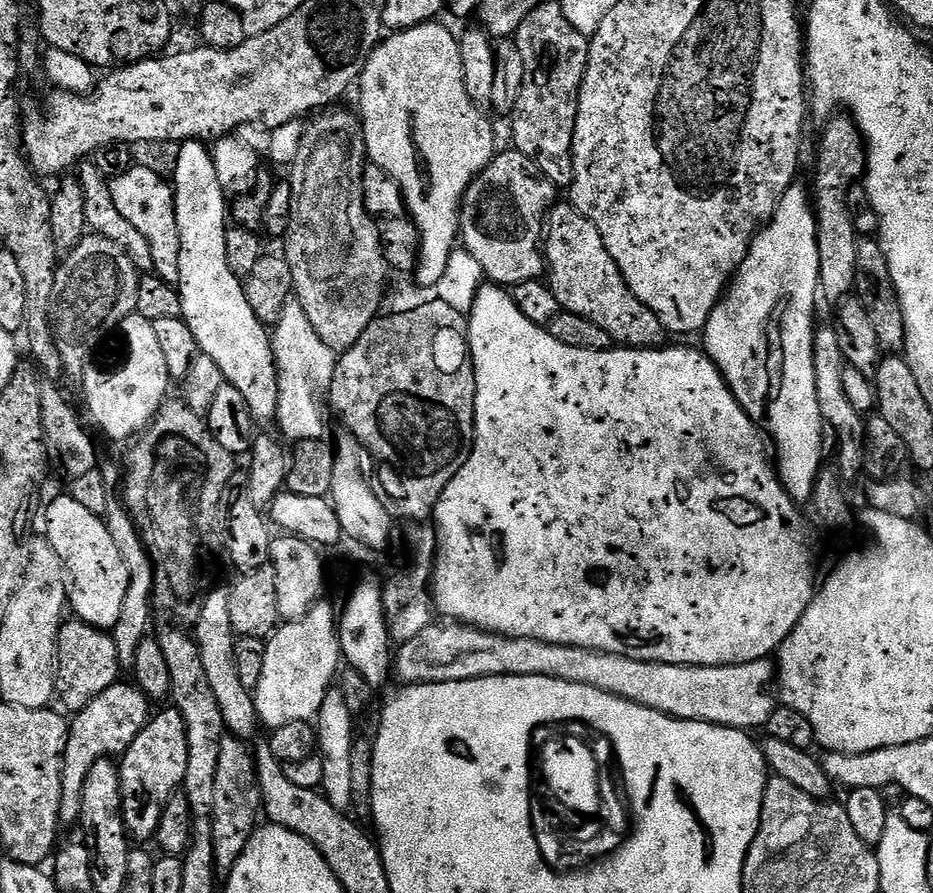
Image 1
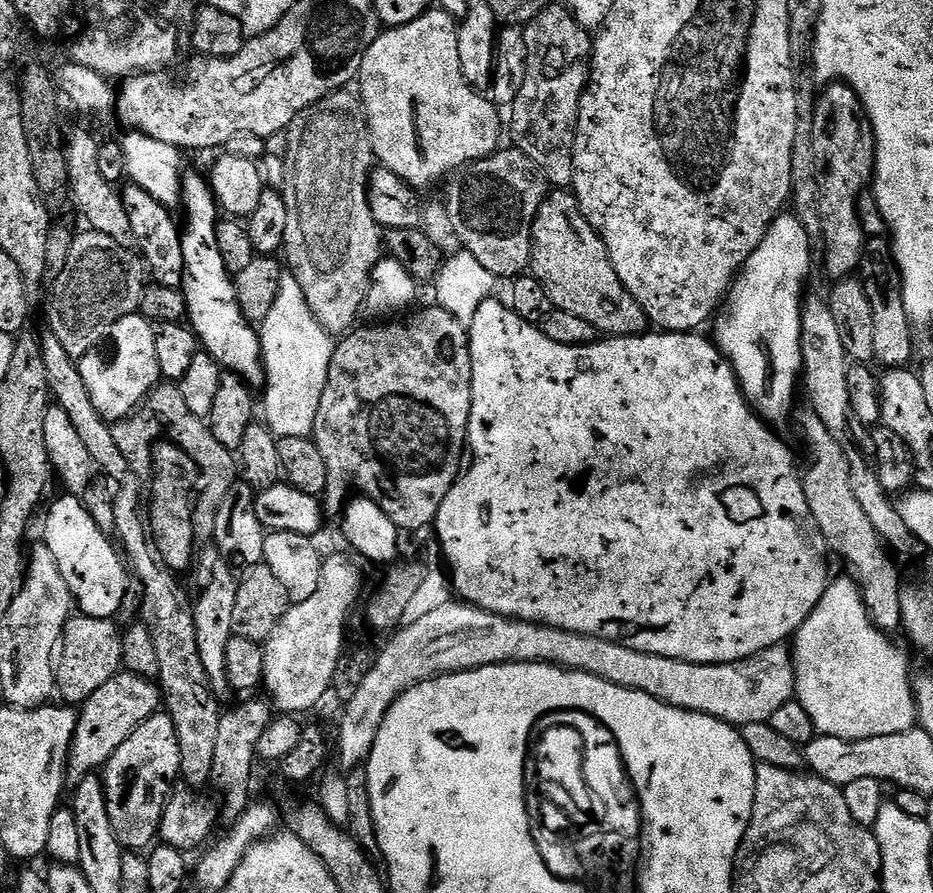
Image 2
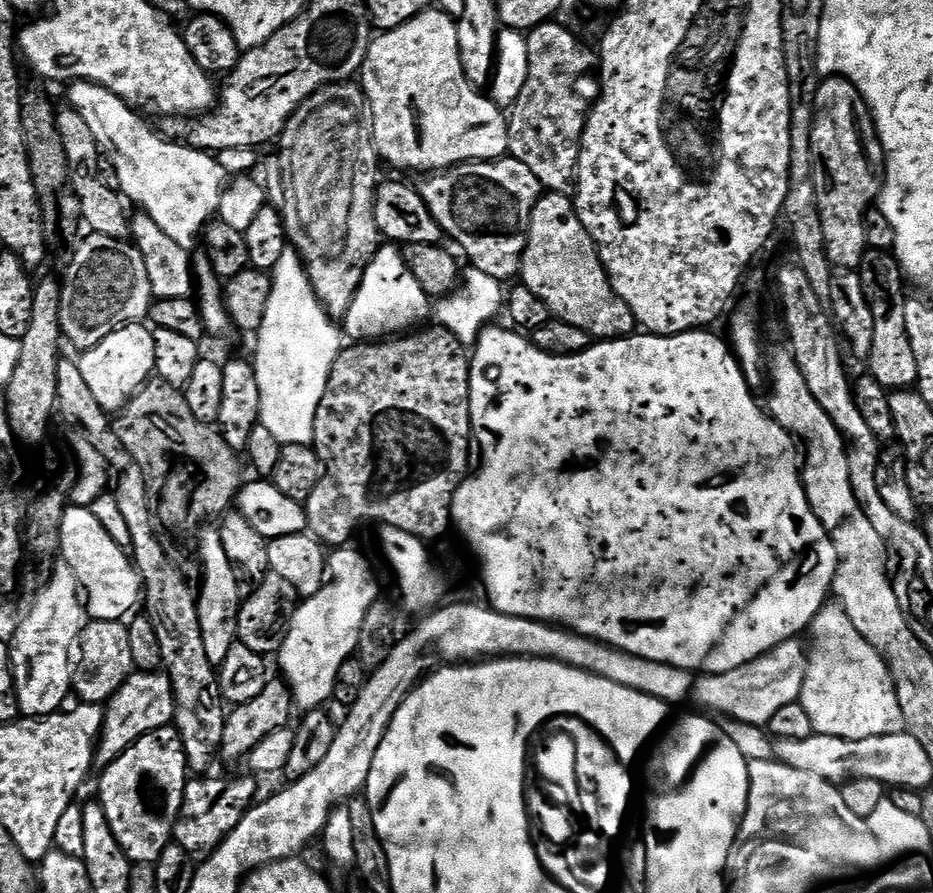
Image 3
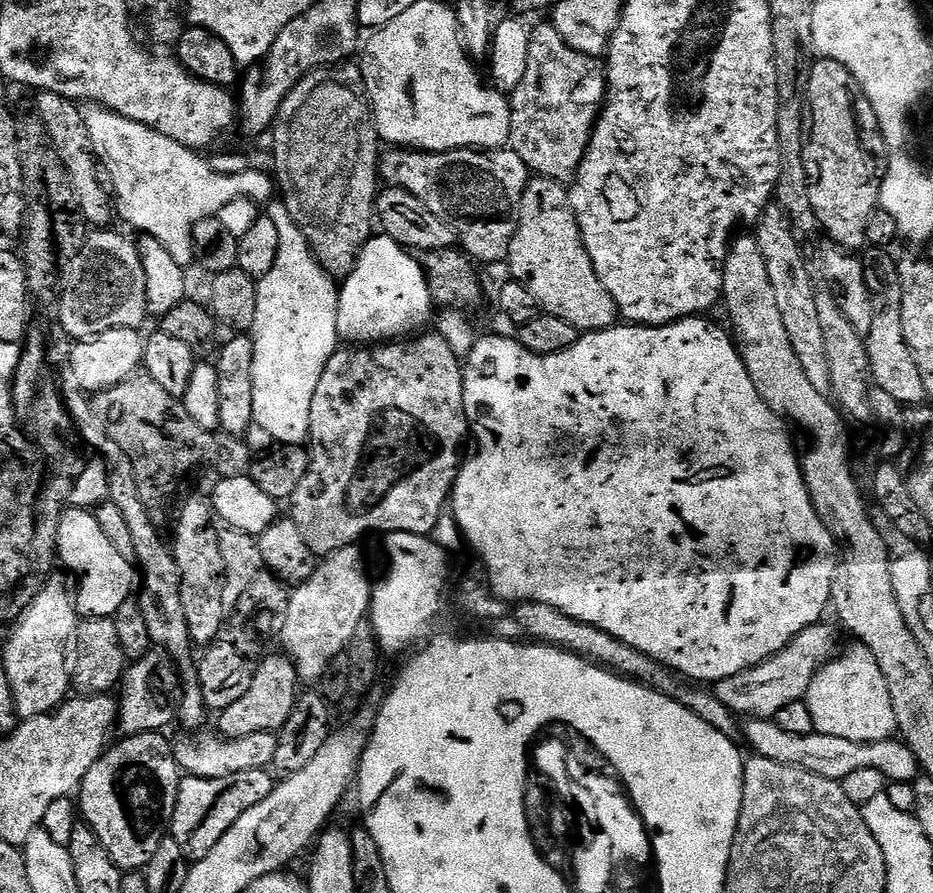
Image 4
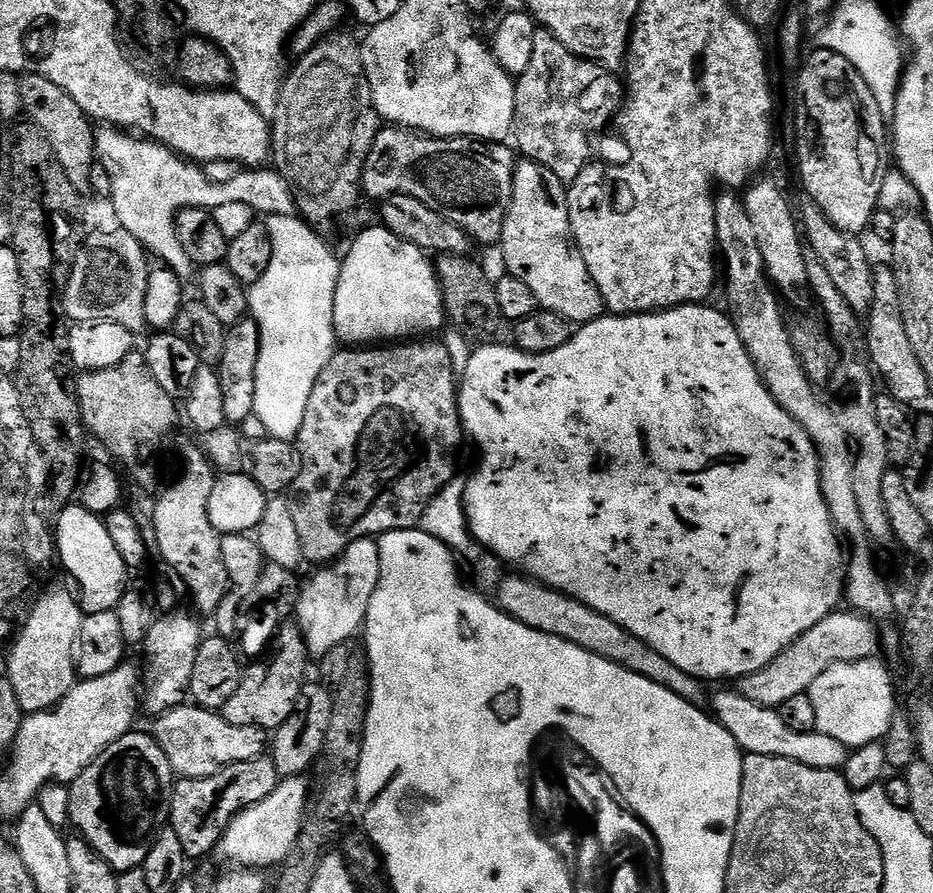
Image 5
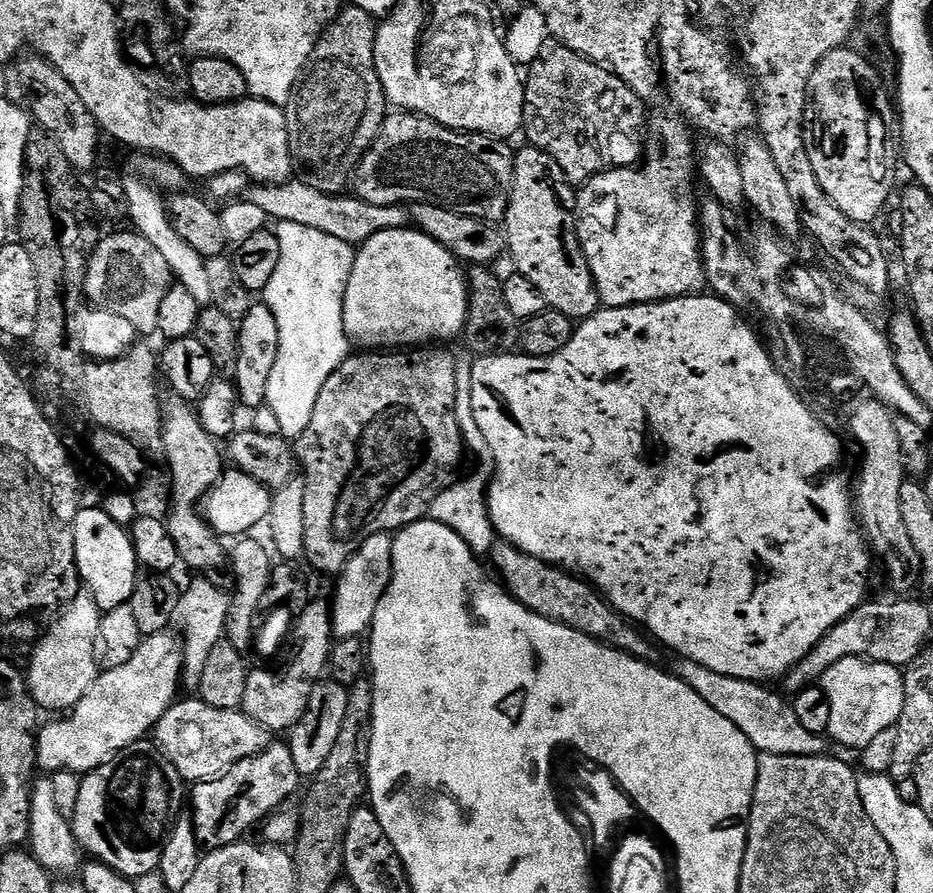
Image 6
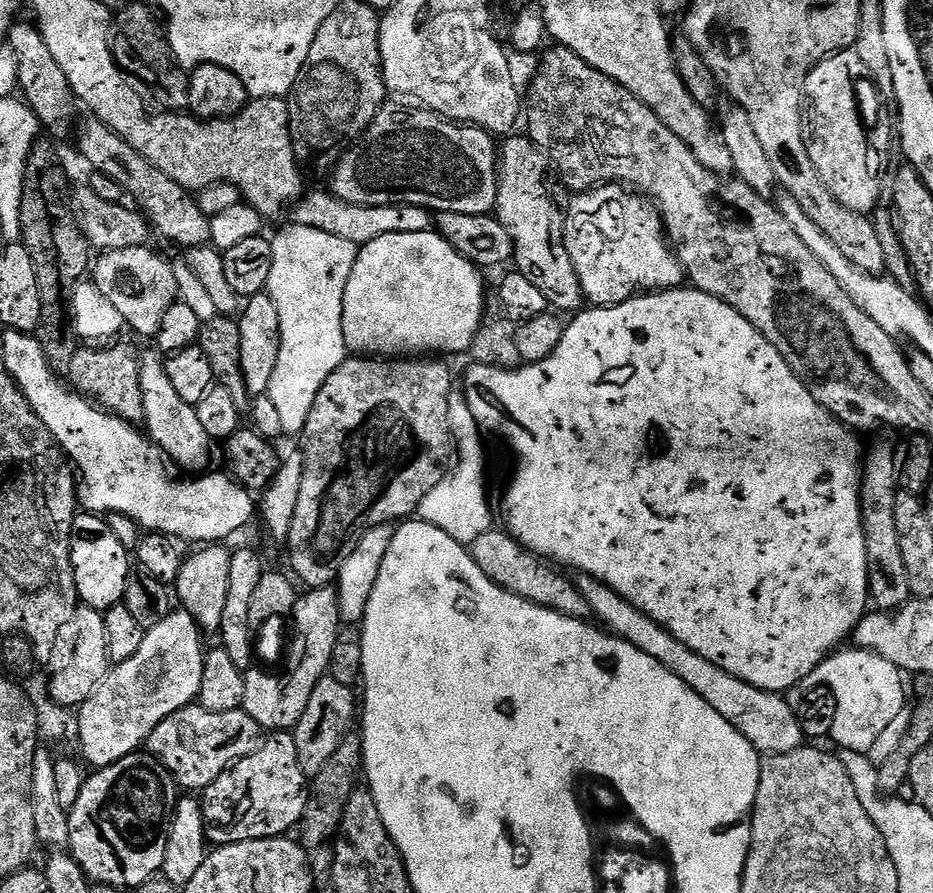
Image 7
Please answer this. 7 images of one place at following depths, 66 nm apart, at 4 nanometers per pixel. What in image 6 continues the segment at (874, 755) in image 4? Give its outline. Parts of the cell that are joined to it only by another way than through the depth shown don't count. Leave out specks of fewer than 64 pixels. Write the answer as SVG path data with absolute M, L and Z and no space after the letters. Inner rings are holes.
M680 660L676 674L680 679L702 698L702 702L710 702L722 718L728 718L746 734L746 738L756 747L757 753L769 756L818 756L825 751L824 736L815 736L794 714L791 703L783 700L776 692L771 692L771 687L760 682L730 678L726 674L715 674L698 662Z

